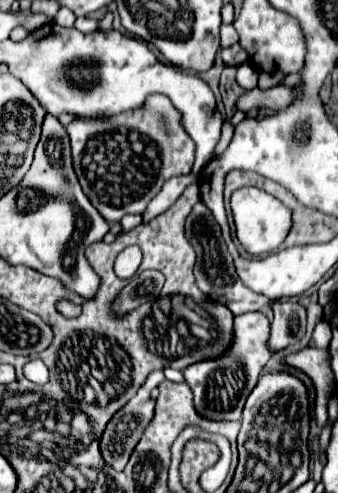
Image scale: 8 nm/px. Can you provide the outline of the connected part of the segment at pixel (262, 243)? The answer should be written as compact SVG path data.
M244 186L238 188L232 194L232 214L234 214L234 224L236 224L236 236L240 240L240 244L244 246L244 250L248 254L266 254L266 252L274 252L282 240L286 238L288 230L290 230L290 210L272 194L254 188L254 186Z

